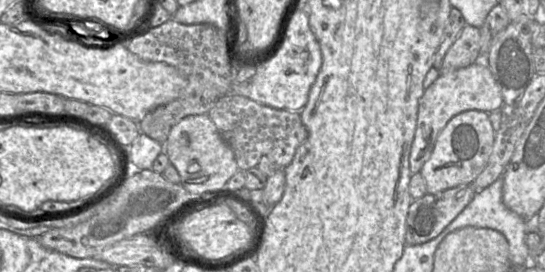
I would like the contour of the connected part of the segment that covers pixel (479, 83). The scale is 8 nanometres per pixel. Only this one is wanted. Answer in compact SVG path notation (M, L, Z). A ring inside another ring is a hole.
M482 59L464 68L442 72L419 99L416 130L409 157L411 173L420 172L431 156L439 133L452 117L468 110L489 113L500 110L503 104L500 88Z

